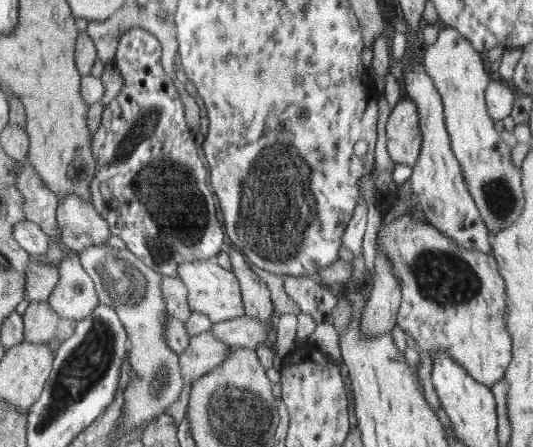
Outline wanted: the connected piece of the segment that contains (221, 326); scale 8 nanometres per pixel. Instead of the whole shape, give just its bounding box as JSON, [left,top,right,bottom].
[210,314,273,348]

